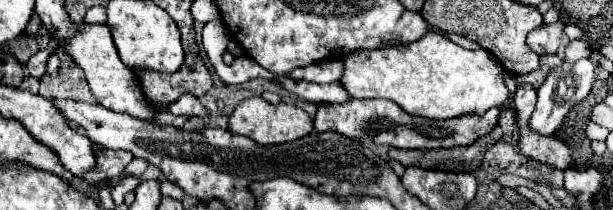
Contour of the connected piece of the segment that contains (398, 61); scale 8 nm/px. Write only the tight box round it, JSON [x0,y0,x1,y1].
[342,33,510,119]

